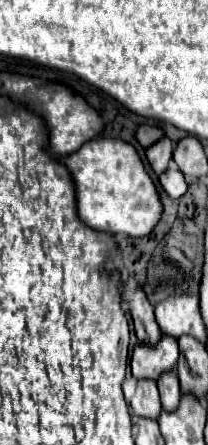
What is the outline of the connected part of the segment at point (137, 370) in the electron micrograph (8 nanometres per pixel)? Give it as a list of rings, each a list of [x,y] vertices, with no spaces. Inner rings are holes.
[[[161,334],[157,344],[137,342],[131,356],[131,372],[133,378],[155,378],[163,374],[163,370],[171,370],[177,364],[179,348],[177,340],[169,334]]]

